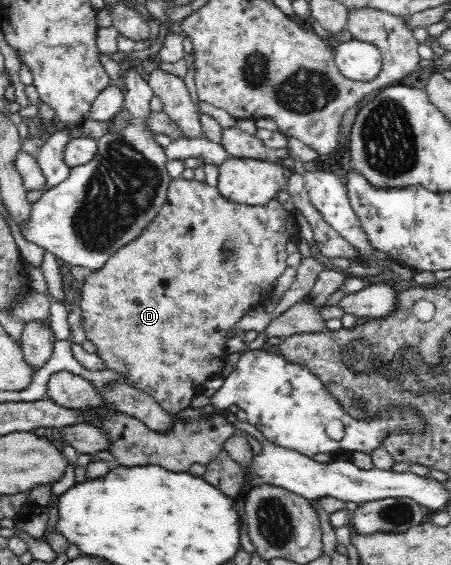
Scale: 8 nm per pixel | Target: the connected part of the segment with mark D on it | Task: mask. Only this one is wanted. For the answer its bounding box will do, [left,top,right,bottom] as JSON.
[79,178,299,417]

